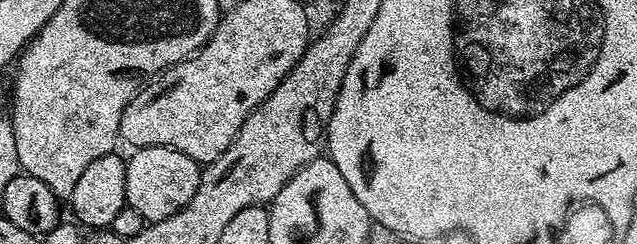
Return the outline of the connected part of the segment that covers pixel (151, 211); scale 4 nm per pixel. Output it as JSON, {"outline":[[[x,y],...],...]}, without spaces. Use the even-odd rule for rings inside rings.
{"outline":[[[151,146],[139,148],[128,157],[125,169],[127,170],[127,198],[128,207],[139,210],[146,222],[171,218],[191,198],[195,198],[195,190],[199,190],[202,165],[196,160],[187,158],[179,150],[171,150],[167,146]]]}

